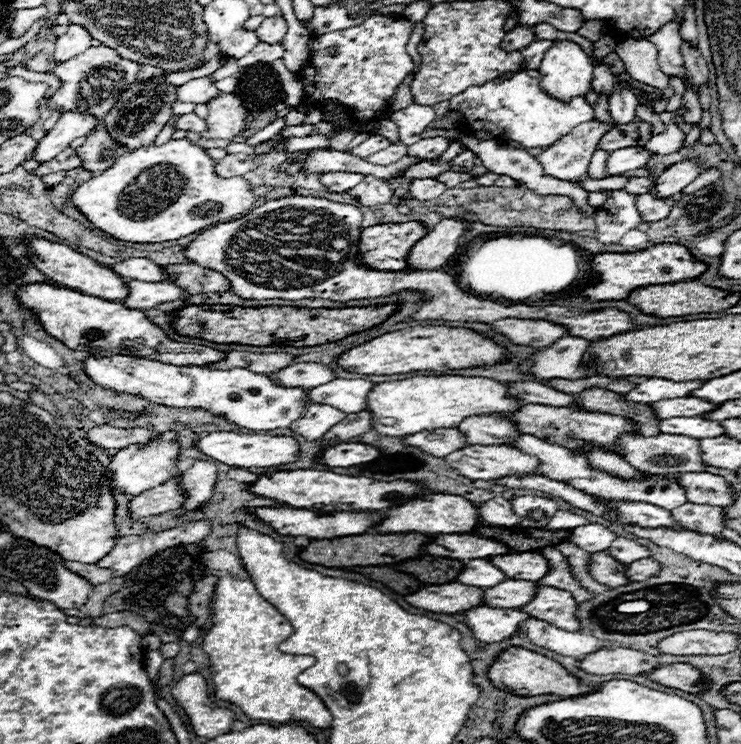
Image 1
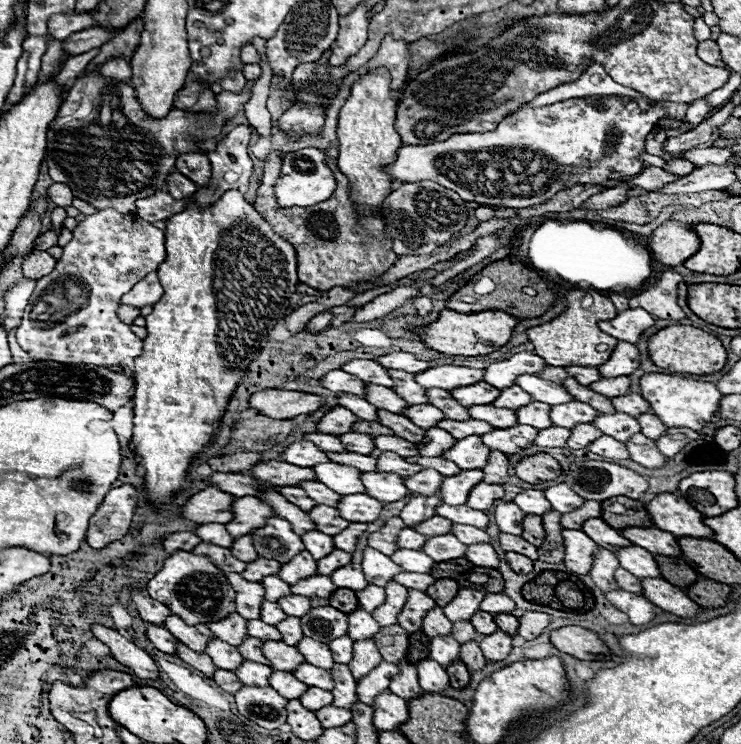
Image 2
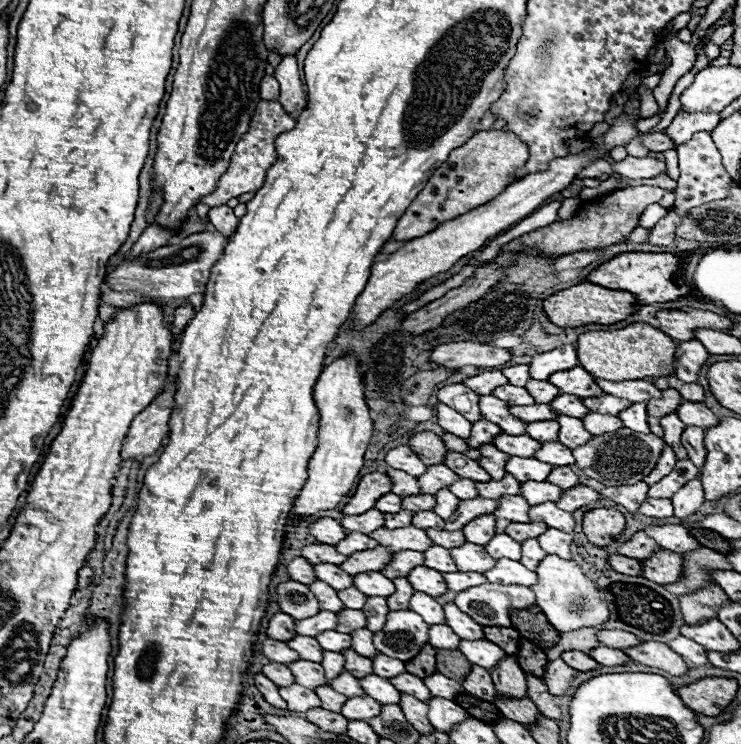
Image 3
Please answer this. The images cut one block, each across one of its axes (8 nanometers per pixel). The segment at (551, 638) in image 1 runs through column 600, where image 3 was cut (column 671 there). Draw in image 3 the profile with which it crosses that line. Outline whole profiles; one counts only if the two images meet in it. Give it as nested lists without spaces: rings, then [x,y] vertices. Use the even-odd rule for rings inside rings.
[[[686,636],[674,638],[668,646],[670,646],[676,654],[680,654],[684,660],[690,660],[694,666],[706,666],[706,664],[708,664],[704,646],[696,644],[694,640],[690,640],[690,638],[686,638]]]

